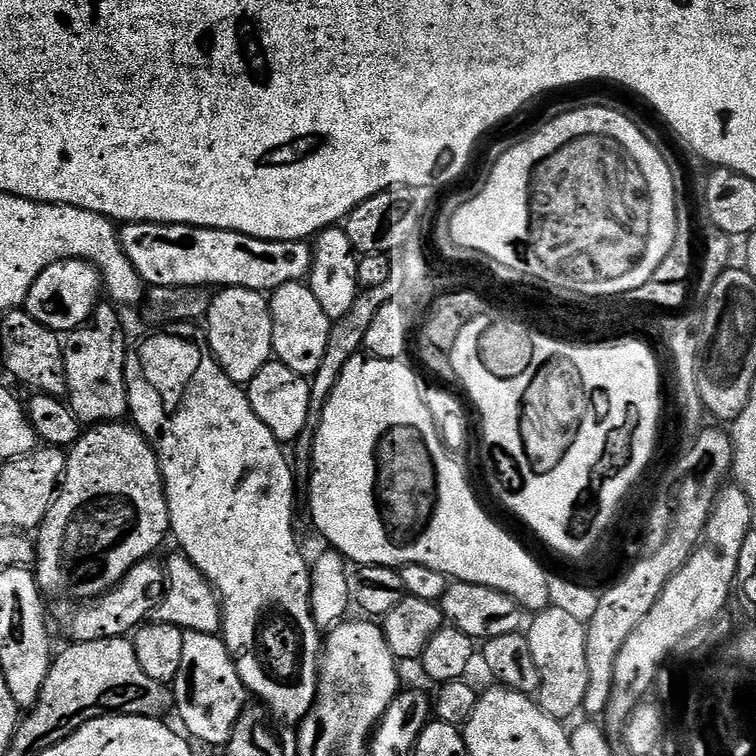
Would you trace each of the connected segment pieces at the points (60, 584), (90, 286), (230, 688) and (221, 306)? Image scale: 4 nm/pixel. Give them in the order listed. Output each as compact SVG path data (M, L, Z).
M105 422L89 427L87 431L80 437L77 444L73 444L66 456L64 465L64 479L57 491L56 499L53 500L50 510L46 514L43 524L38 529L38 535L35 537L36 558L34 561L34 575L36 583L40 585L45 593L48 592L65 592L70 599L75 602L87 602L97 596L103 595L109 588L115 588L120 583L129 570L131 570L139 560L146 560L156 551L170 532L168 523L168 499L164 493L164 475L160 472L160 463L156 457L156 451L152 449L152 445L136 429L128 422Z
M59 260L46 266L46 270L38 274L22 308L30 314L30 318L42 322L42 326L46 326L51 332L67 334L85 324L101 300L102 277L91 264L87 264L85 260Z
M185 631L182 642L182 666L174 681L174 711L186 722L193 741L226 746L238 718L246 707L246 685L240 678L237 661L219 635Z
M225 288L217 291L212 298L212 305L206 317L206 335L208 345L219 362L221 368L235 384L246 386L262 370L264 364L273 359L272 350L272 305L269 297L262 292L255 292L249 288Z

